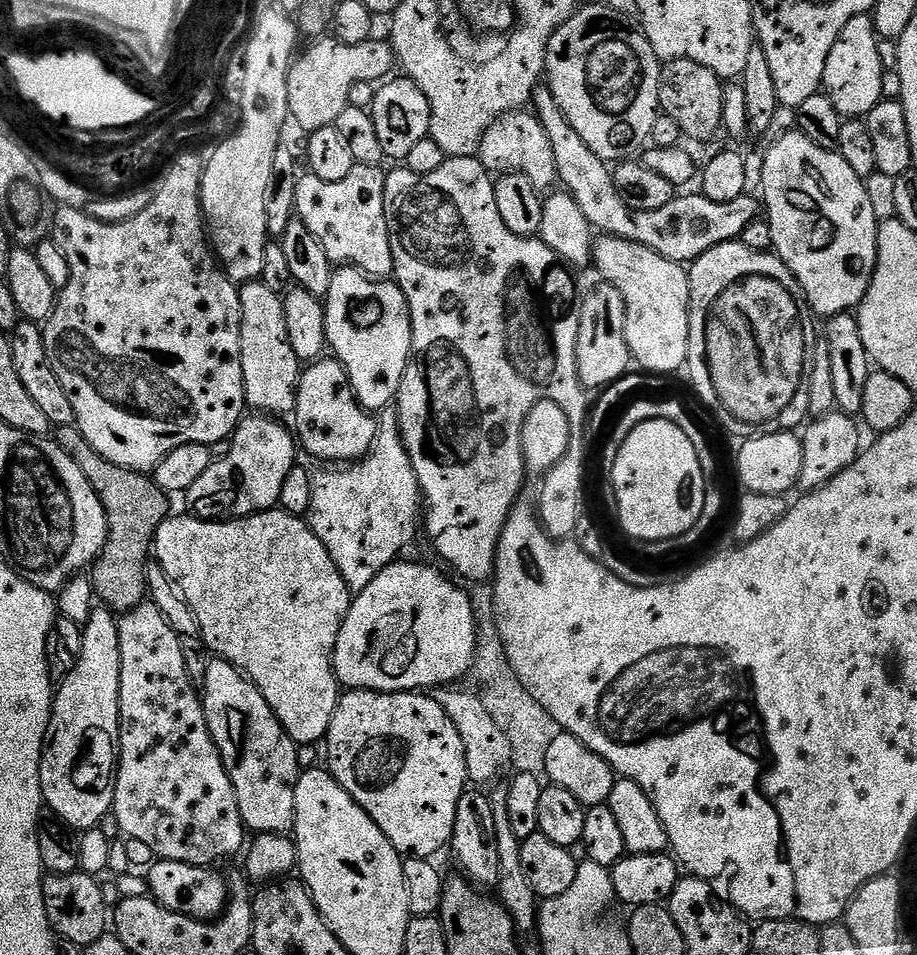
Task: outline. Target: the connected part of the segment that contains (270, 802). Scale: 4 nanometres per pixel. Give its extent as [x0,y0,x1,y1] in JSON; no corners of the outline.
[202,659,302,834]

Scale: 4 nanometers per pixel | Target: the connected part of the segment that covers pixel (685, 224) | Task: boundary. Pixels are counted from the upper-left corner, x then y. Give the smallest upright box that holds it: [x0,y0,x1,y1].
[531,86,762,265]

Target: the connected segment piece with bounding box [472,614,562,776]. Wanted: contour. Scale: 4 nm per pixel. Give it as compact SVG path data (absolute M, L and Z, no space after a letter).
M485 614L478 620L476 629L476 656L472 660L472 672L480 683L478 695L494 722L505 732L512 747L512 764L516 772L540 776L546 762L546 750L562 729L552 715L522 686L518 674L510 666L504 653L502 638L498 634L493 617Z

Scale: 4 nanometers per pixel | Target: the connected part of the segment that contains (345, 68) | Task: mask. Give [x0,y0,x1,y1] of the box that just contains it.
[288,38,397,134]

